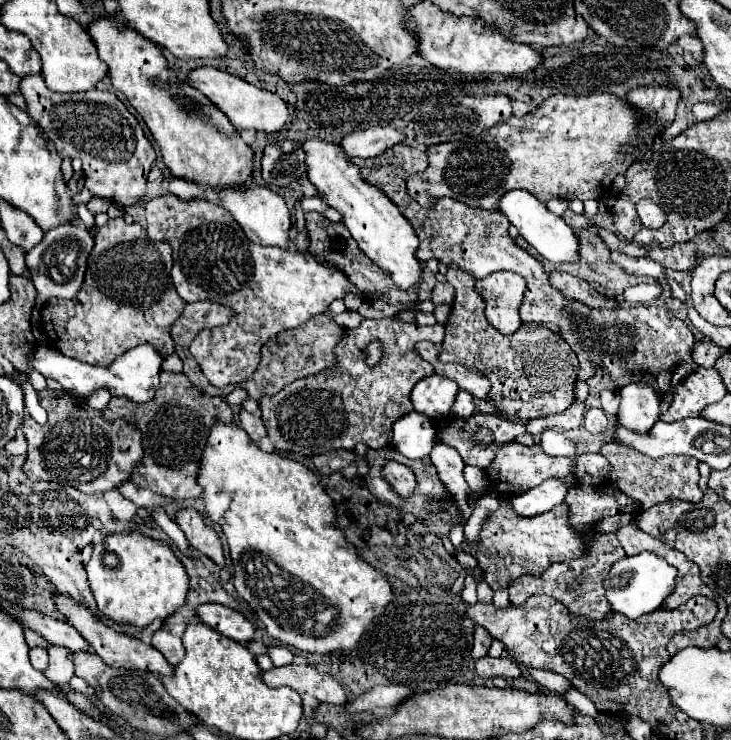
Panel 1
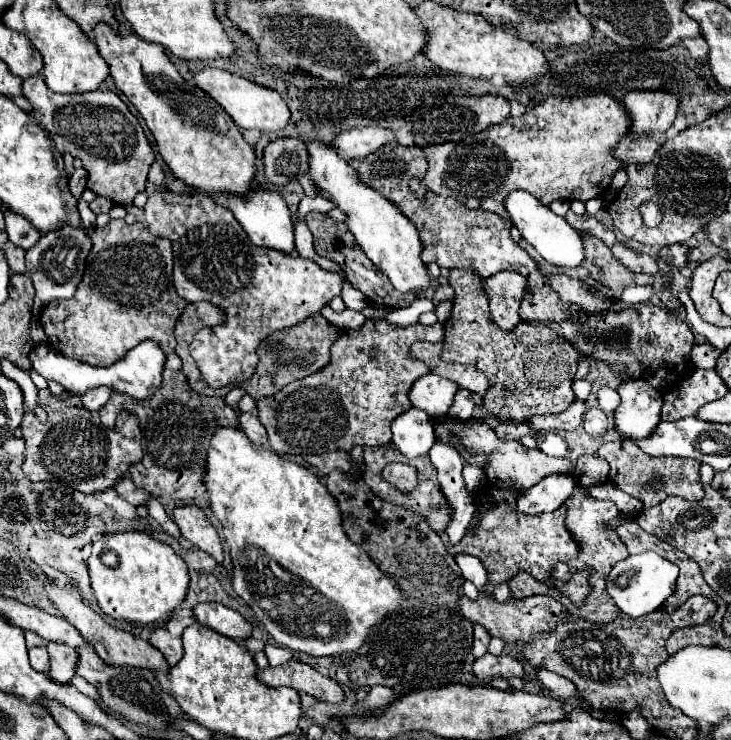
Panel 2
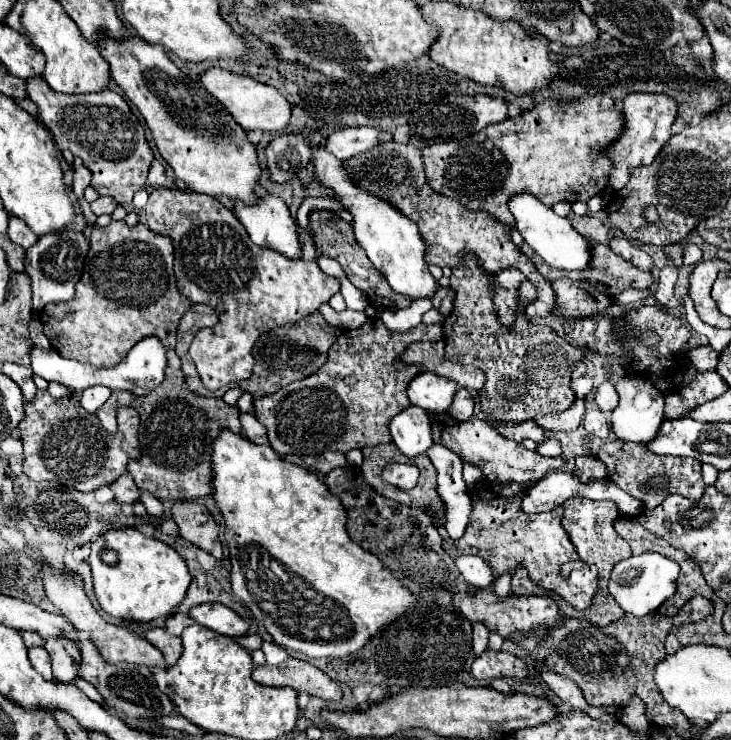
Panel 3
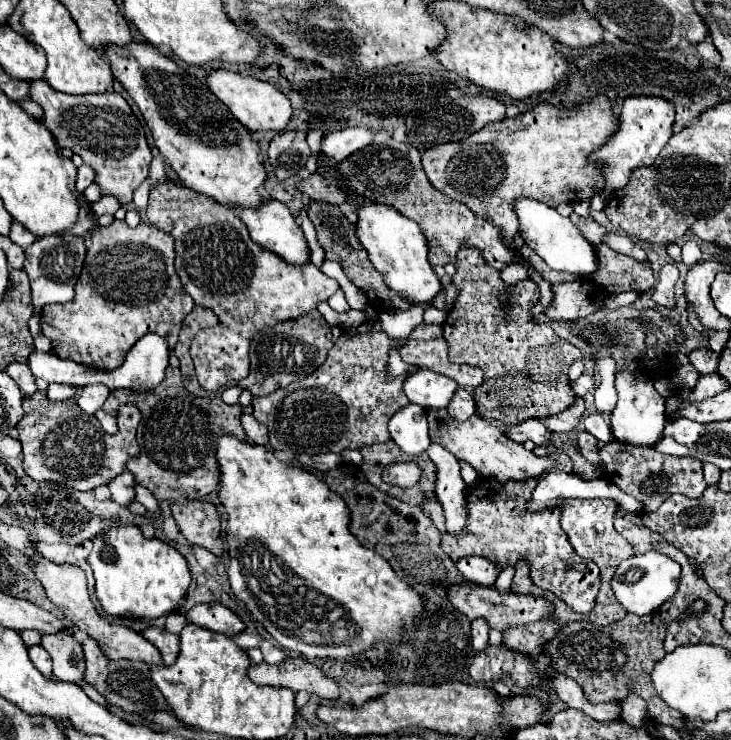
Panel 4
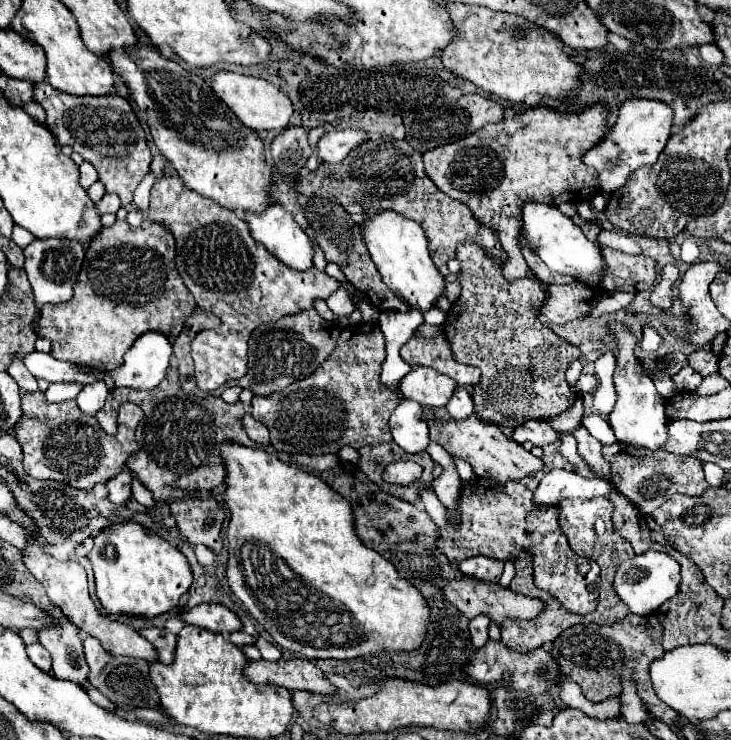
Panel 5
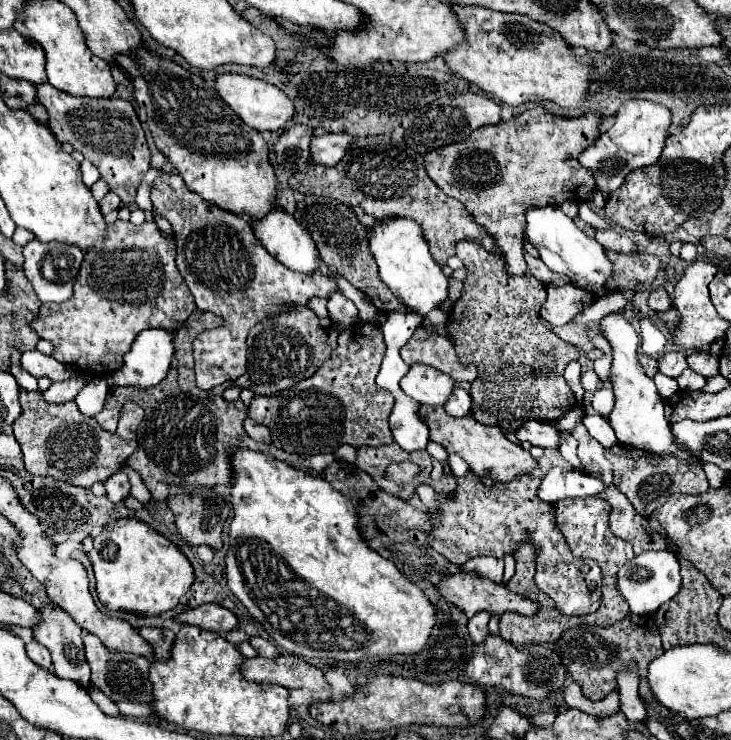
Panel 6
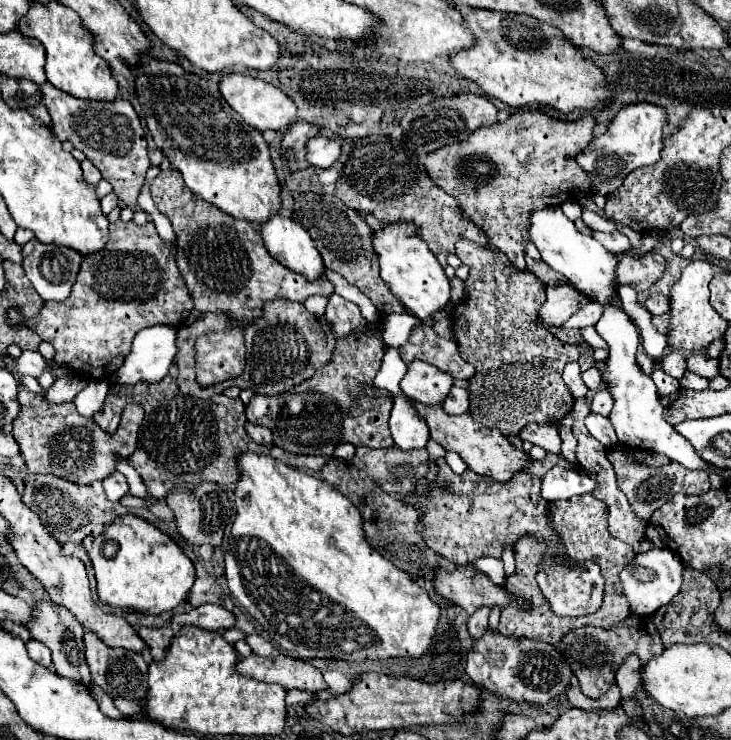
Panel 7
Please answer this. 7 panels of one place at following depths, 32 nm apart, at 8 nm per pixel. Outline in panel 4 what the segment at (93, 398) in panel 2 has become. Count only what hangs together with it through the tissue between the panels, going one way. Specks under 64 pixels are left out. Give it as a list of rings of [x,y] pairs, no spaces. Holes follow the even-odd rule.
[[[94,384],[94,386],[82,388],[82,390],[78,392],[78,400],[76,400],[76,402],[80,404],[80,408],[82,408],[84,412],[94,414],[98,408],[102,408],[102,404],[104,404],[106,398],[108,398],[108,394],[110,394],[108,388],[104,388],[102,384]]]

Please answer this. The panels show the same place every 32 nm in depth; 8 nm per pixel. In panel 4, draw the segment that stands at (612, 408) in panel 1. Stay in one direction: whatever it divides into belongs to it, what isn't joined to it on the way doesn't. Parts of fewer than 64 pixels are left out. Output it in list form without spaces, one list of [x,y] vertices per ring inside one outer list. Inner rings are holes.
[[[610,358],[600,360],[598,368],[600,368],[600,384],[594,392],[594,404],[596,404],[598,412],[612,412],[612,408],[618,400],[618,394],[614,390],[614,372],[616,372],[614,360],[610,360]]]

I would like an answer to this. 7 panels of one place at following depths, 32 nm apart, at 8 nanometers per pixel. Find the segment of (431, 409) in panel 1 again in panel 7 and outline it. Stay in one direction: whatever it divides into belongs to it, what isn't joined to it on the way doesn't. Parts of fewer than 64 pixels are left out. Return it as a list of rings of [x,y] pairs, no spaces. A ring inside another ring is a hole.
[[[420,360],[408,364],[408,372],[400,382],[402,392],[422,404],[442,404],[452,388],[454,380],[446,372],[432,368]]]

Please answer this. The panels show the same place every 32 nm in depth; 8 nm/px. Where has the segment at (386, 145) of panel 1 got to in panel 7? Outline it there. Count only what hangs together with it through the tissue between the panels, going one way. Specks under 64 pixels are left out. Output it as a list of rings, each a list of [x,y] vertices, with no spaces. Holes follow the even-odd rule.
[[[316,136],[308,142],[308,154],[306,160],[312,166],[318,168],[330,168],[338,158],[340,158],[340,150],[342,150],[342,142],[344,138],[328,138],[328,136]]]

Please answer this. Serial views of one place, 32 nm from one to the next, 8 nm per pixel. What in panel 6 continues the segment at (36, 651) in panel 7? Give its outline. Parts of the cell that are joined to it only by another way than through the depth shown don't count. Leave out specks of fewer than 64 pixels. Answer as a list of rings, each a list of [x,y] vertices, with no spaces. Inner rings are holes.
[[[33,640],[30,644],[26,644],[26,652],[28,652],[28,656],[30,656],[38,666],[42,666],[44,670],[50,670],[50,668],[52,668],[50,652],[48,652],[40,642]]]

